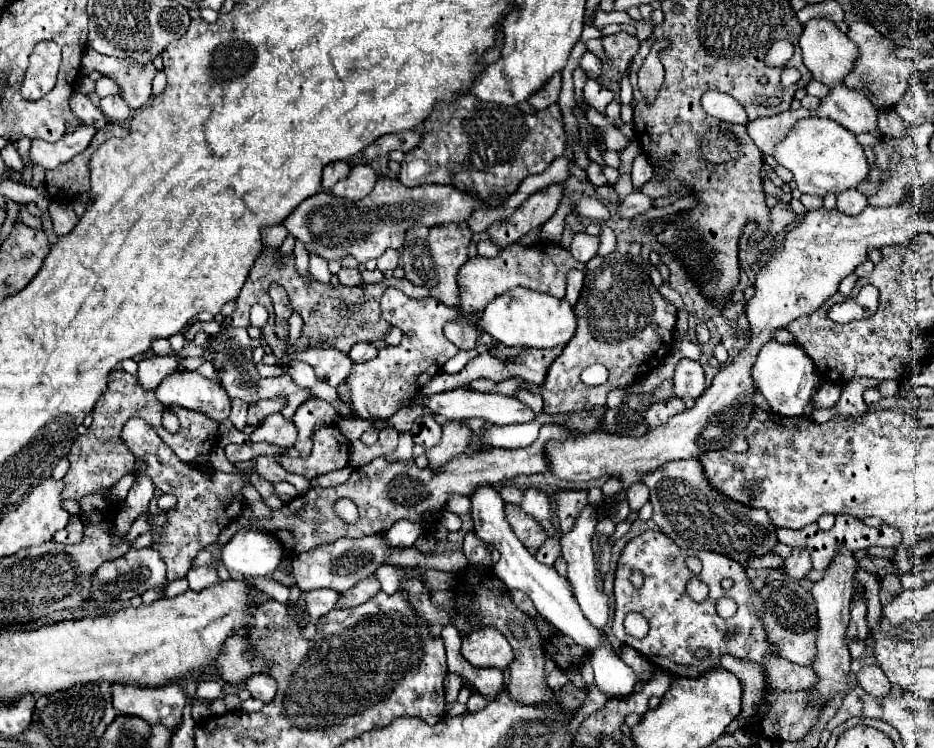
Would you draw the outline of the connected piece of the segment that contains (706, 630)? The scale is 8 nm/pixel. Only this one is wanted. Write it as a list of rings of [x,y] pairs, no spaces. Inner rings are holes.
[[[646,530],[640,536],[632,538],[616,566],[616,578],[614,578],[614,618],[612,618],[612,634],[624,644],[634,650],[638,650],[642,656],[646,656],[652,664],[656,664],[660,670],[666,670],[672,676],[688,676],[696,678],[702,670],[710,670],[710,666],[720,666],[718,658],[722,654],[732,654],[738,658],[754,660],[762,664],[762,658],[770,652],[776,652],[774,646],[768,642],[766,632],[762,630],[762,598],[758,592],[750,588],[750,582],[746,578],[744,568],[714,552],[694,552],[678,548],[666,534],[656,530]],[[686,556],[698,556],[702,560],[702,572],[698,578],[710,586],[710,596],[704,602],[696,602],[688,596],[686,584],[694,578],[694,574],[684,564]],[[640,570],[644,576],[644,584],[640,588],[632,586],[632,572]],[[724,578],[734,580],[734,586],[730,590],[724,590],[720,582]],[[718,598],[732,598],[738,604],[738,612],[732,618],[720,618],[716,612],[716,600]],[[628,612],[638,612],[650,622],[650,632],[646,638],[636,640],[626,634],[624,630],[624,616]],[[730,630],[734,632],[730,634]],[[698,650],[708,650],[706,658],[698,658]]]

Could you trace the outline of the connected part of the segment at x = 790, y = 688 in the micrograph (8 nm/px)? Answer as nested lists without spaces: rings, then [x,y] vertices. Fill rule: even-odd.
[[[772,654],[764,658],[766,666],[766,680],[772,686],[772,690],[784,690],[784,692],[798,692],[812,686],[816,676],[810,668],[792,664],[790,660],[782,658],[780,654]]]

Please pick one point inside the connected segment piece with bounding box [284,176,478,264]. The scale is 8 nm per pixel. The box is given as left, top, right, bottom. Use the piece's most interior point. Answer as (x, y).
(332, 227)

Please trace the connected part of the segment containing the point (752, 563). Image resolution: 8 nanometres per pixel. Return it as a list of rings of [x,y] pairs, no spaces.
[[[766,554],[766,556],[762,556],[762,558],[752,558],[752,560],[748,560],[748,566],[750,568],[778,568],[778,566],[782,566],[784,564],[784,560],[786,558],[782,558],[782,556],[778,556],[778,554]]]

